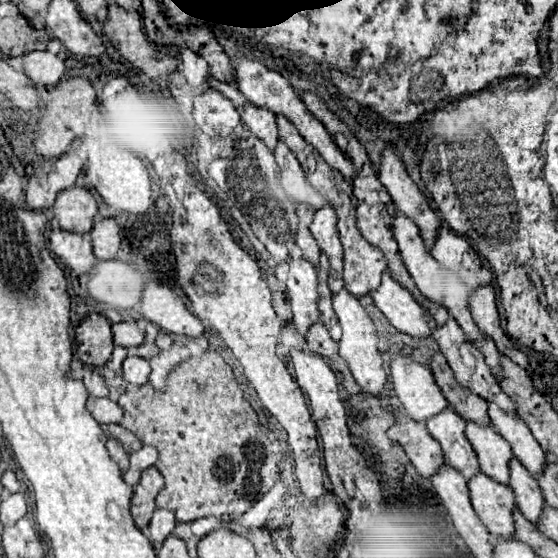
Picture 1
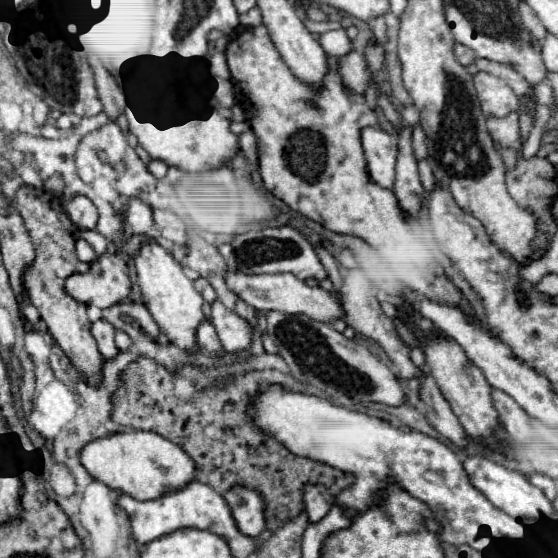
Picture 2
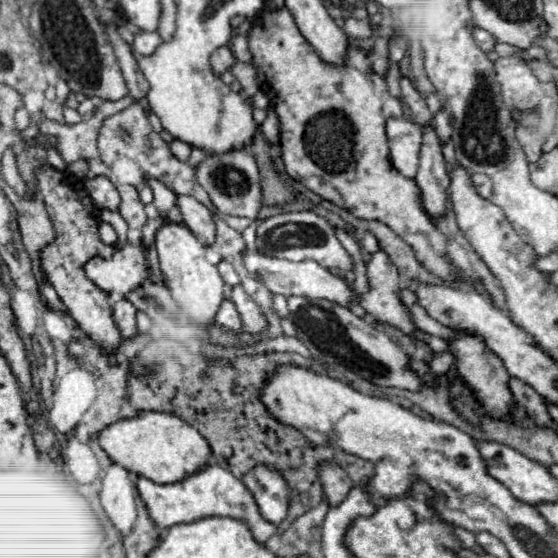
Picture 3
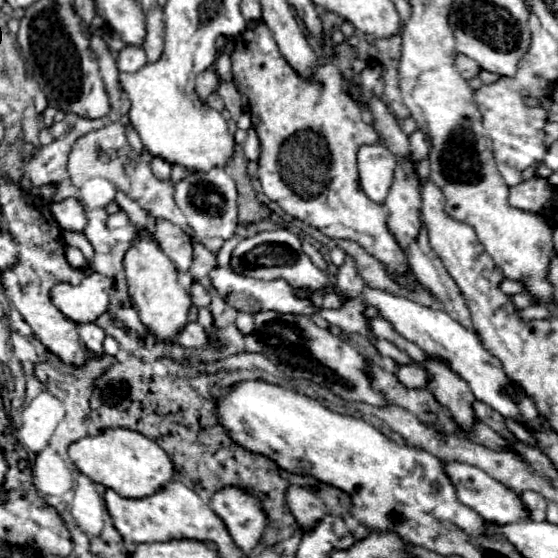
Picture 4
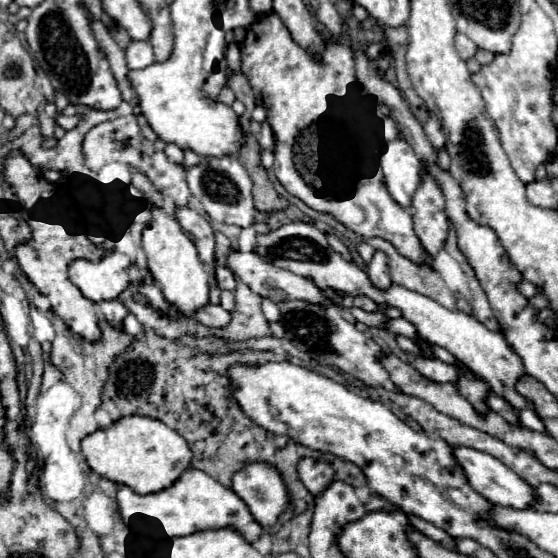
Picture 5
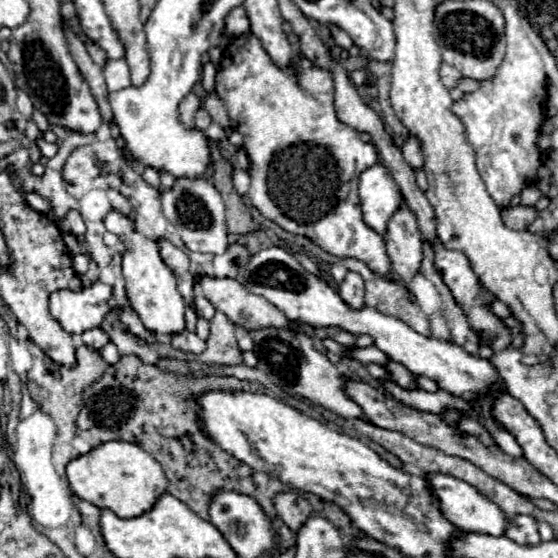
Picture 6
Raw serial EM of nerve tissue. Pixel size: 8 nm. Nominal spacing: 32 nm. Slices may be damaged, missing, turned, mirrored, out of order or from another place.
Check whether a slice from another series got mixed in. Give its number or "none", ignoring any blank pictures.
1

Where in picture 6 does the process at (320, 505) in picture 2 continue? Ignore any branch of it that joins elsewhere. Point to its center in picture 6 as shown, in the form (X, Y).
(292, 510)

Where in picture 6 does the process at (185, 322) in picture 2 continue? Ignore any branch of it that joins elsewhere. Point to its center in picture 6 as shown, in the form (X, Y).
(151, 285)

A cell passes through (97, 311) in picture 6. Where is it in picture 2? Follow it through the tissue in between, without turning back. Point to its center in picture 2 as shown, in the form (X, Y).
(108, 283)

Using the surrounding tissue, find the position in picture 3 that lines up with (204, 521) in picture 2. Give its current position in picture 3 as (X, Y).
(224, 507)

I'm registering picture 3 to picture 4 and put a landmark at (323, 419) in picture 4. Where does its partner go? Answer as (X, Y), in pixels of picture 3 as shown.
(352, 398)

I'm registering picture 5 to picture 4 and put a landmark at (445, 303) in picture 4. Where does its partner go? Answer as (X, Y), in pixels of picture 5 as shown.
(469, 305)

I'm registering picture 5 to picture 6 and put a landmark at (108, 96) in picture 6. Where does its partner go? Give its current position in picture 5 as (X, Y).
(130, 74)

